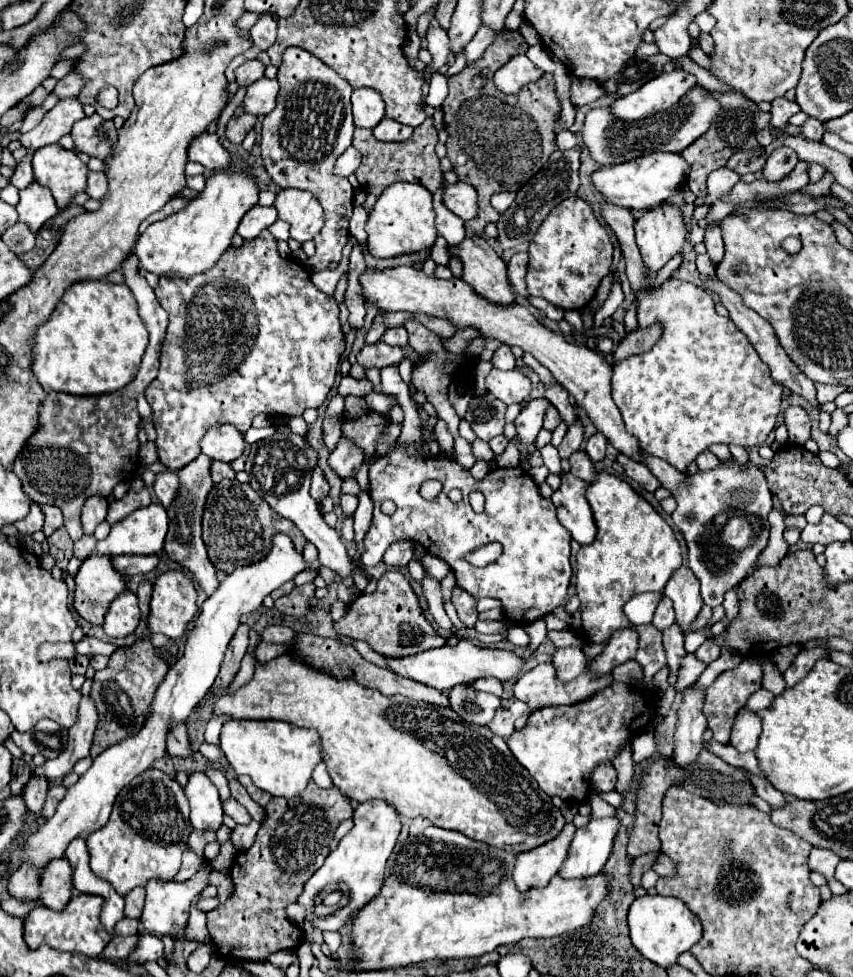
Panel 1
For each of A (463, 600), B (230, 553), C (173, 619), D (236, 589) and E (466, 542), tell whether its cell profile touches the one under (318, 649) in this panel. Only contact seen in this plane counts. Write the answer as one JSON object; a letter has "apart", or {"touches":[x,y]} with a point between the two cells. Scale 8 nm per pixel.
{"A":"apart","B":"apart","C":"apart","D":"apart","E":"apart"}

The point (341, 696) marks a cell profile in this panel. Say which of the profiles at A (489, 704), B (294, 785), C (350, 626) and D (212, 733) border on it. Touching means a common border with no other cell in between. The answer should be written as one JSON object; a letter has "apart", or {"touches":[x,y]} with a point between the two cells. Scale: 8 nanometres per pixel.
{"A":{"touches":[463,719]},"B":{"touches":[291,724]},"C":"apart","D":{"touches":[221,714]}}

